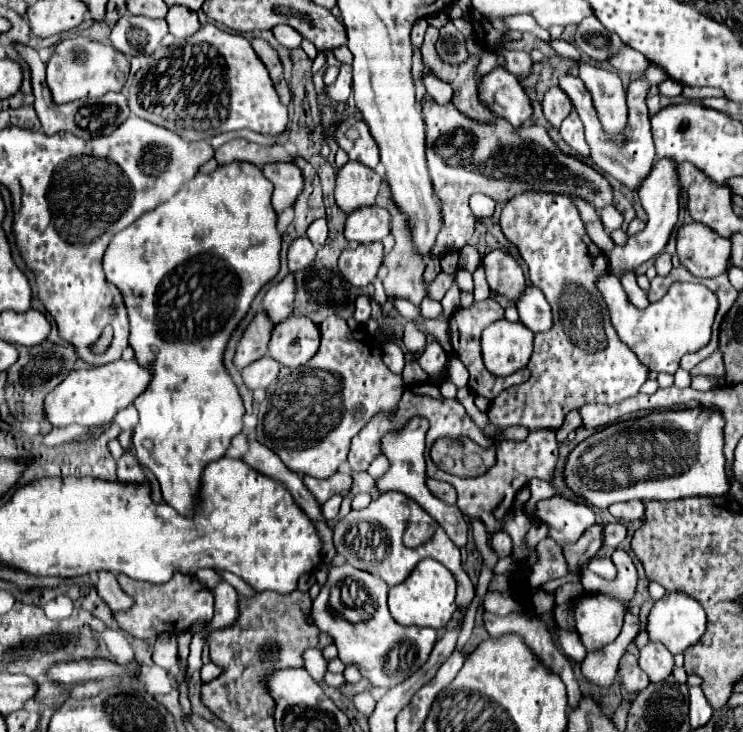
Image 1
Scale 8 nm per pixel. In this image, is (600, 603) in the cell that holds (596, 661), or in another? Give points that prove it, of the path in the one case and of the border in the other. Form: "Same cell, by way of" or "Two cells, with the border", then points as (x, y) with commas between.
Two cells, with the border (588, 653), (596, 652), (612, 644), (621, 633), (624, 617), (627, 614)

